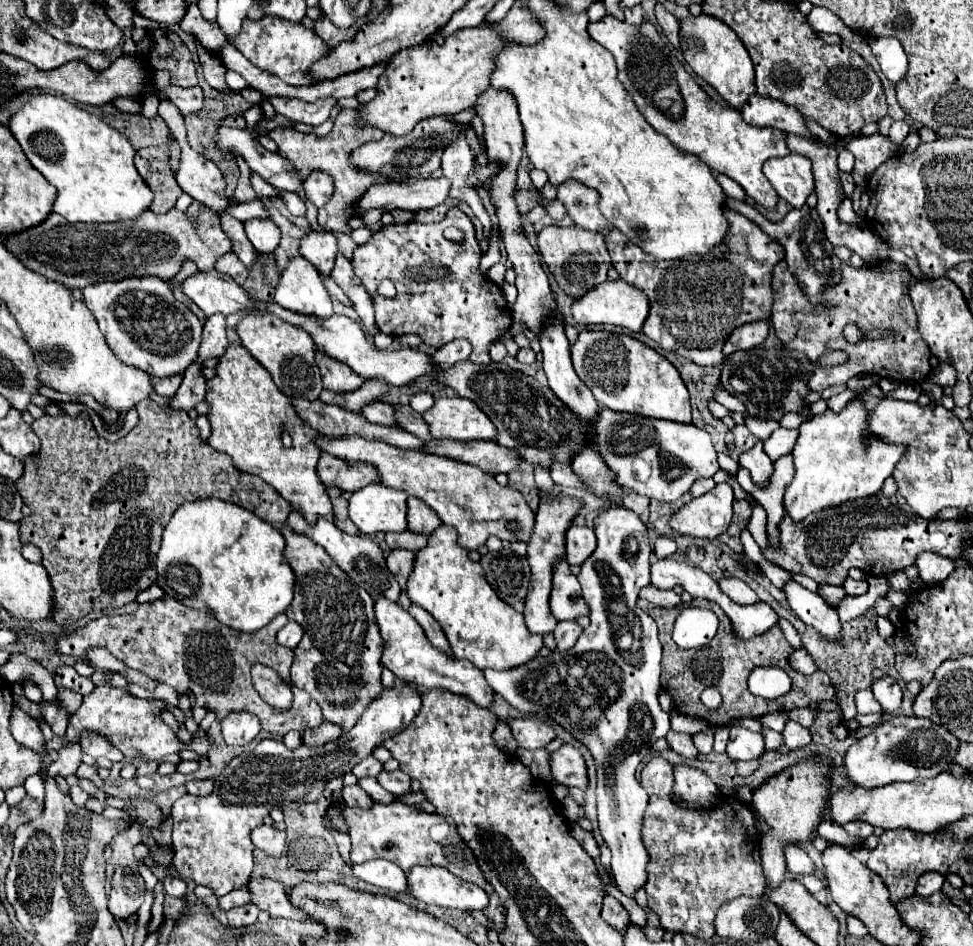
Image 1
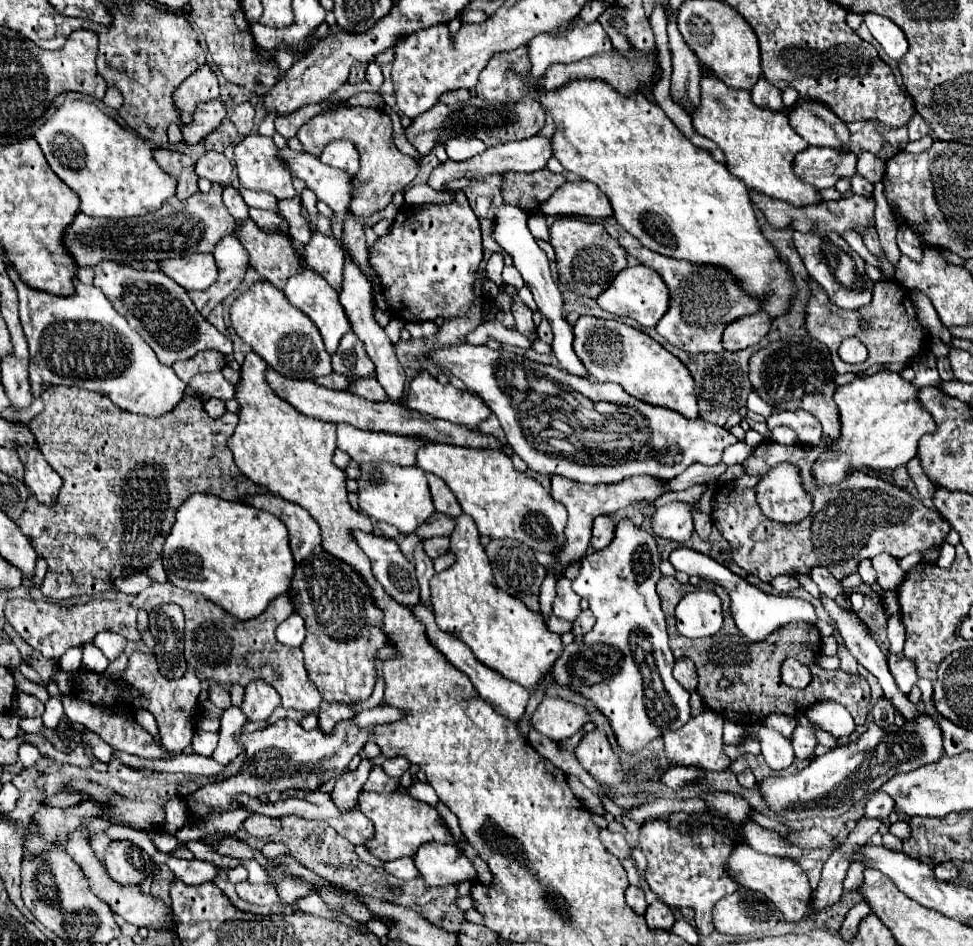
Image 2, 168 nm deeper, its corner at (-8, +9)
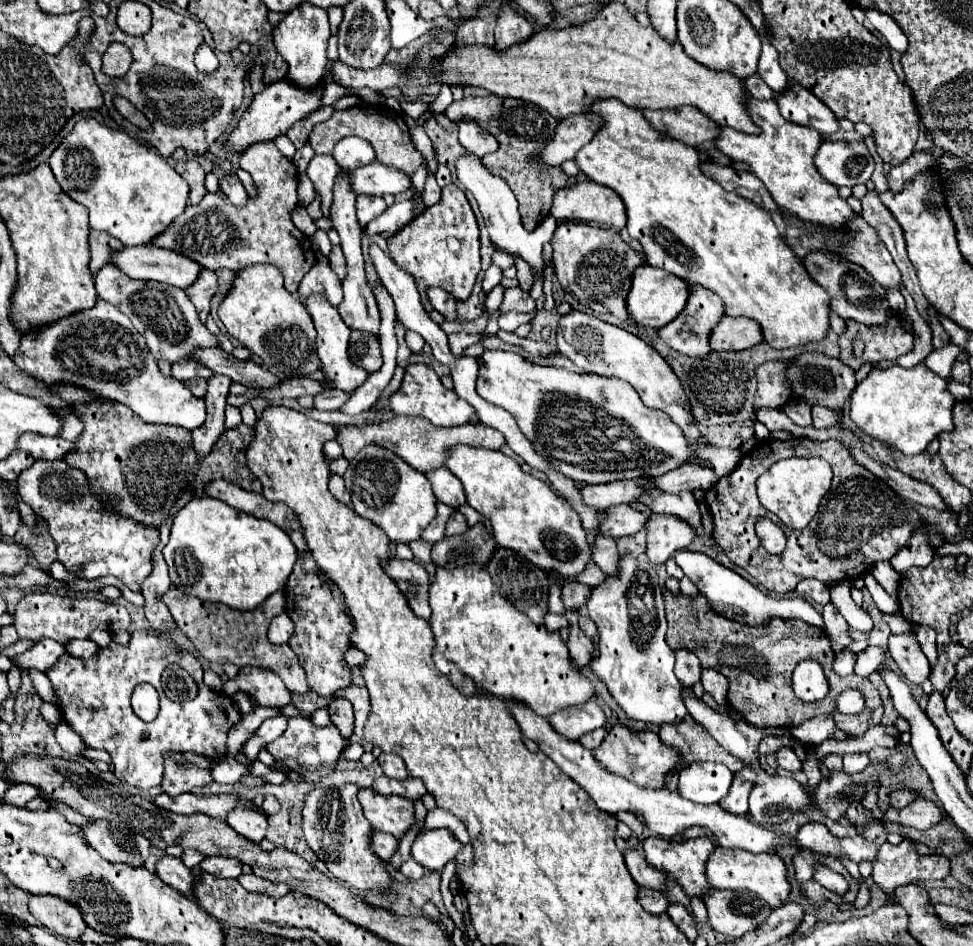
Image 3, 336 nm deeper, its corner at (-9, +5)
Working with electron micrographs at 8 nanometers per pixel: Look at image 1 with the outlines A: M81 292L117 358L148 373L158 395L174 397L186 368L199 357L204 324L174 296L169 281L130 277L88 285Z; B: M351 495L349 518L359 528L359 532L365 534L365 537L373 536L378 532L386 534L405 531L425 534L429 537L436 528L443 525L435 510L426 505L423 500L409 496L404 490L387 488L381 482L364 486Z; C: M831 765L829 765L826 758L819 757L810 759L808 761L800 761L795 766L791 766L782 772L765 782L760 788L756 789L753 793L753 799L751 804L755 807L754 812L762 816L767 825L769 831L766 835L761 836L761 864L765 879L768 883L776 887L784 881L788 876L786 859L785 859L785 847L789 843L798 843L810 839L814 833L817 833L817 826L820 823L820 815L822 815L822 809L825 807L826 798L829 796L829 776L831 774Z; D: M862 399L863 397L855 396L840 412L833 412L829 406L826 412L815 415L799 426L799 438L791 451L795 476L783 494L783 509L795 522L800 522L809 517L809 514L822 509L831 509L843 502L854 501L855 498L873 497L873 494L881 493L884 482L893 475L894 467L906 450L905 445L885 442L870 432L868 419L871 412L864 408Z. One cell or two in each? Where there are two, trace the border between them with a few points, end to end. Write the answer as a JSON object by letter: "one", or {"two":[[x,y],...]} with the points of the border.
{"A":{"two":[[182,374],[173,373],[152,378]]},"B":{"two":[[410,496],[406,500],[407,530]]},"C":"one","D":"one"}

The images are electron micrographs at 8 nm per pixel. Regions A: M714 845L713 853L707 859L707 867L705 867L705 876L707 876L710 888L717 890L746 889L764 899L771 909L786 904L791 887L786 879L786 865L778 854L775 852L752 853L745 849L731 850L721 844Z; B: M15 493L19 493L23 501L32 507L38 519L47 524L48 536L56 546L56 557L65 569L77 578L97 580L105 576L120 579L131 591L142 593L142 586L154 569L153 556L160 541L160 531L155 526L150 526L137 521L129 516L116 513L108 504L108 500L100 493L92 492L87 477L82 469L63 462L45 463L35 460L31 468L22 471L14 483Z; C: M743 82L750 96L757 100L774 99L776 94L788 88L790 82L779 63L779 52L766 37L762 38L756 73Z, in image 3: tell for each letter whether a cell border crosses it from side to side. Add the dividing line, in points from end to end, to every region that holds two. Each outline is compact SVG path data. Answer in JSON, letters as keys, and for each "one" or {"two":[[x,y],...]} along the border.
{"A":"one","B":"one","C":{"two":[[756,71],[762,80],[776,93]]}}

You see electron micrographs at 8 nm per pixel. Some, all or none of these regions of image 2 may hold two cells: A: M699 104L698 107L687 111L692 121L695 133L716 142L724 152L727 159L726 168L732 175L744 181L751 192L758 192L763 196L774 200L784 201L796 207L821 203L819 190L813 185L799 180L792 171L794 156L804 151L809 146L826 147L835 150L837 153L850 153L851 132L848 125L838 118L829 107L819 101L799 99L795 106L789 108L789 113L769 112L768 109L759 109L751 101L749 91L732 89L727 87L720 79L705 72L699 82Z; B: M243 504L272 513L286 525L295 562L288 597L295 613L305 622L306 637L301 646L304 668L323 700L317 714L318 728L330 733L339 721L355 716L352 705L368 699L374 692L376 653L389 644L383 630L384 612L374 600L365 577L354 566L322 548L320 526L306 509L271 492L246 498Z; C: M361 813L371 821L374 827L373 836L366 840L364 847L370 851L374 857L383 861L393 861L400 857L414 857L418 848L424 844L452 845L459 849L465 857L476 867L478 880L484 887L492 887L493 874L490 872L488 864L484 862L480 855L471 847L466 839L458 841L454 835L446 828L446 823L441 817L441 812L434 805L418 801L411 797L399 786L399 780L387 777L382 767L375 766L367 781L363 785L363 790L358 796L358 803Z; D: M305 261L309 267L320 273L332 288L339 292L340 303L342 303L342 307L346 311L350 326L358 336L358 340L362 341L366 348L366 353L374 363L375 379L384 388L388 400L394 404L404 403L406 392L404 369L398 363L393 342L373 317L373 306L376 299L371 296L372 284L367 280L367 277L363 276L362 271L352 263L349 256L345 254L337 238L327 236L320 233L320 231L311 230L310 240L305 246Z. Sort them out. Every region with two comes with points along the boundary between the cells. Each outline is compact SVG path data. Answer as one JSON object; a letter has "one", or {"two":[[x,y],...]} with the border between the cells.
{"A":{"two":[[788,114],[789,124],[809,145]]},"B":{"two":[[323,700],[337,702],[351,705]]},"C":{"two":[[400,789],[379,793],[363,790]]},"D":{"two":[[346,255],[344,257],[339,292]]}}

